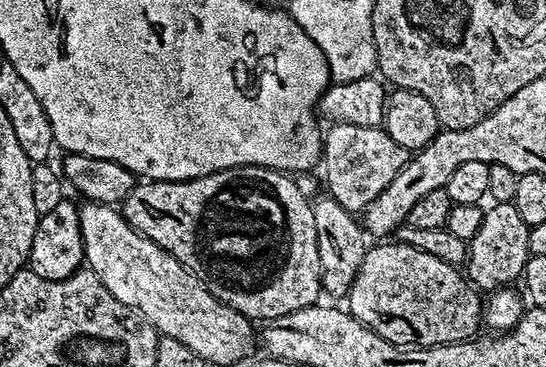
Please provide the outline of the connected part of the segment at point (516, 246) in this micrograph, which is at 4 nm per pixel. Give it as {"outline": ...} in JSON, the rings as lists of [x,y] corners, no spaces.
{"outline":[[[495,203],[485,210],[482,226],[468,243],[466,278],[477,291],[491,293],[516,282],[523,276],[528,260],[528,229],[512,203]]]}

